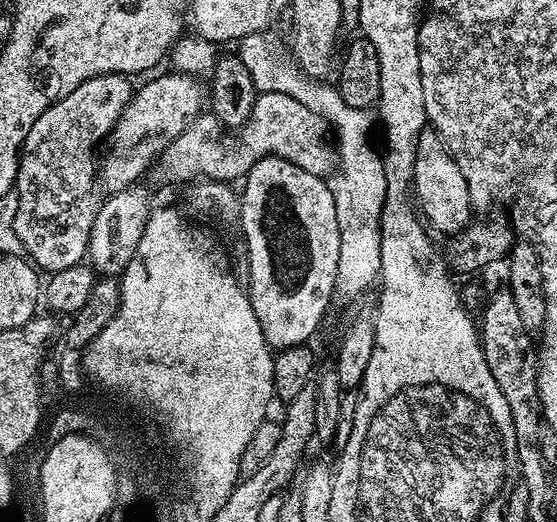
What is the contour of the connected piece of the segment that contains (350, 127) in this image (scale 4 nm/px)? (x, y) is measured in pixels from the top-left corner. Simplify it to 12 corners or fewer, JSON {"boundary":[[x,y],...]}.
{"boundary":[[264,32],[237,41],[259,93],[290,94],[331,122],[338,170],[335,291],[356,296],[382,262],[388,183],[366,108],[276,54]]}

